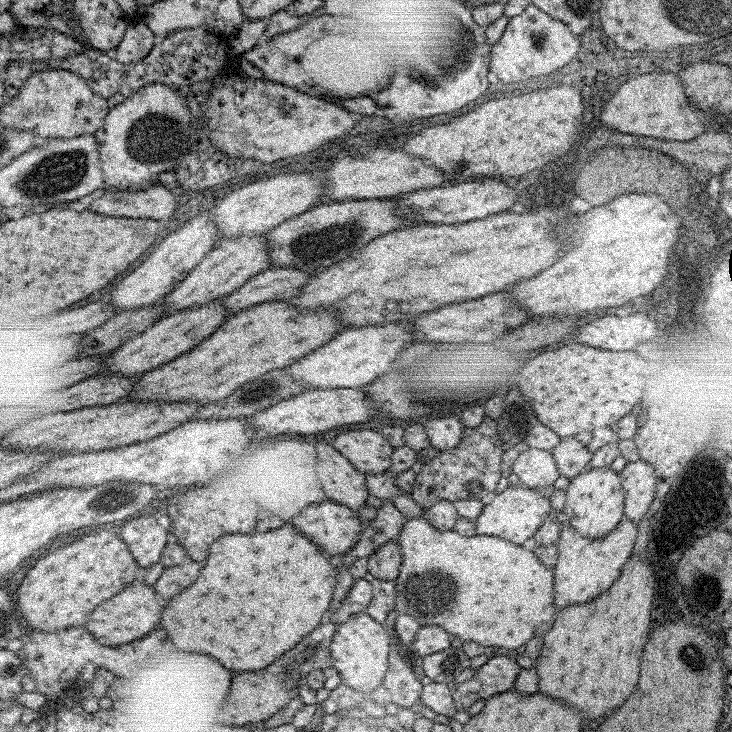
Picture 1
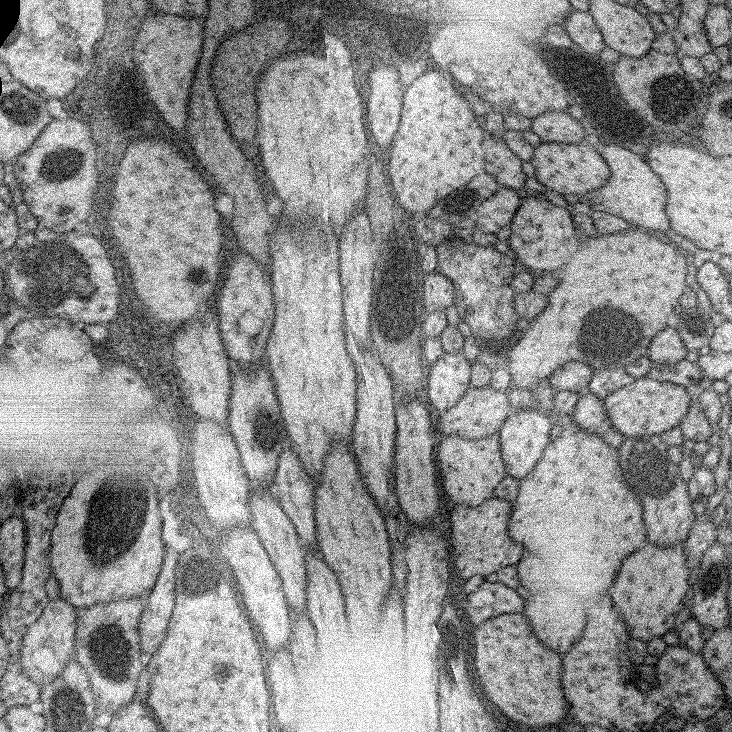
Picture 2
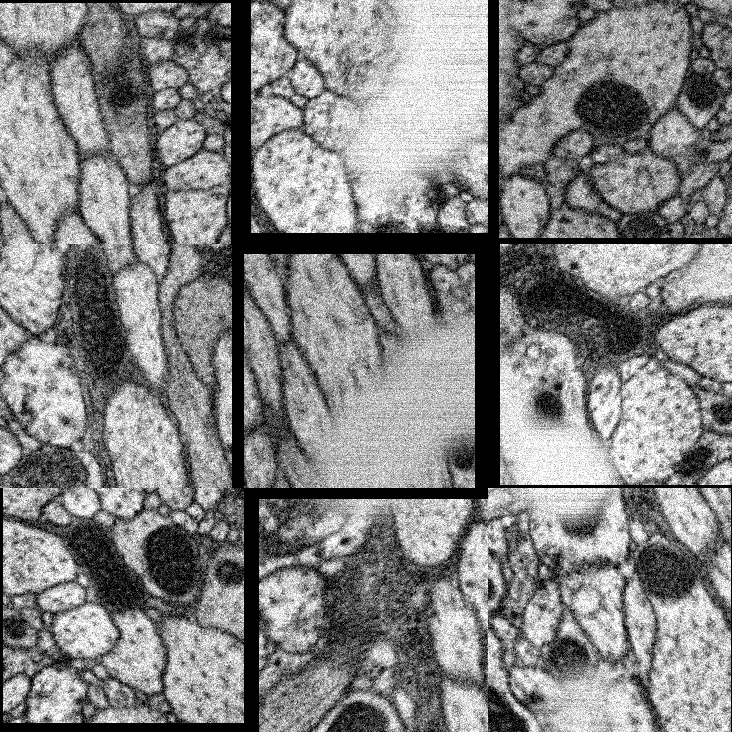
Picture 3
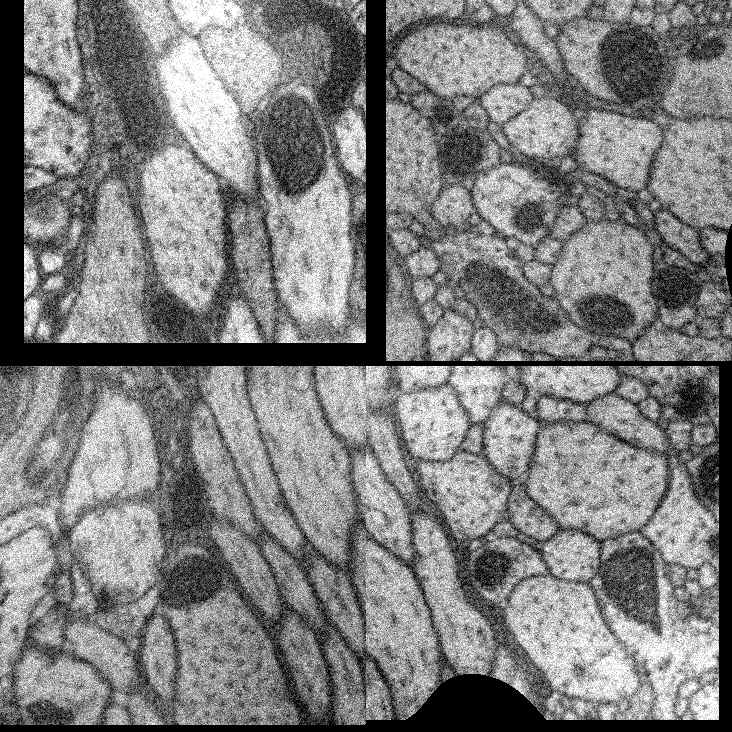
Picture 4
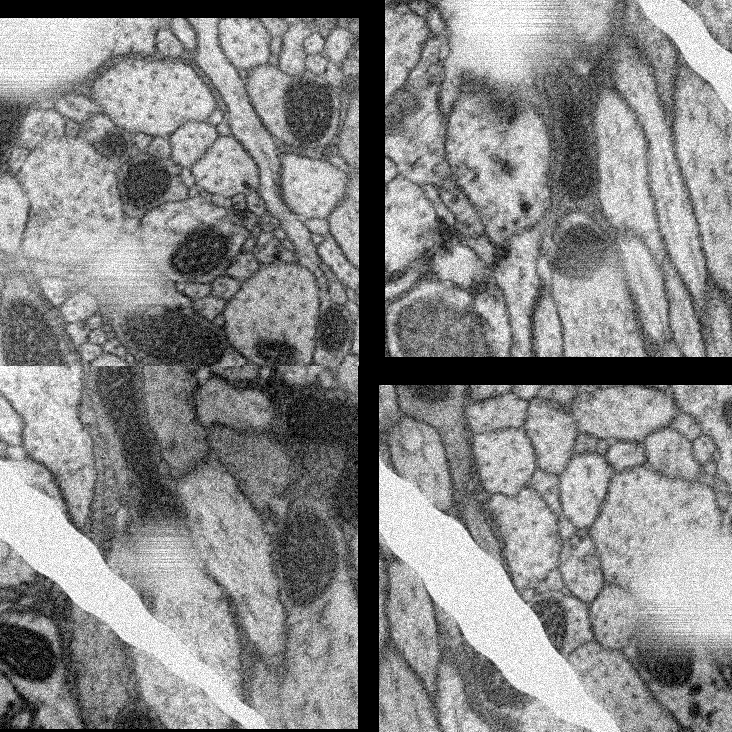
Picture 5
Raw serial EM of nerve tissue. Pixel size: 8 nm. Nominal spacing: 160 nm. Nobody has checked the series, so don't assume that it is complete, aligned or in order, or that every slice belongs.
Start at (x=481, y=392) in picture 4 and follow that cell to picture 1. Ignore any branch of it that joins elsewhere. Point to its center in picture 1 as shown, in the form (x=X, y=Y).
(x=485, y=592)

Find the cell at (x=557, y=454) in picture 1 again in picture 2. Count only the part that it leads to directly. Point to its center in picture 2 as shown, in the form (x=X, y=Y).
(x=502, y=164)

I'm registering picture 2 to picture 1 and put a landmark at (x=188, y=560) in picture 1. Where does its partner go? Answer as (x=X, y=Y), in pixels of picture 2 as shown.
(x=518, y=564)

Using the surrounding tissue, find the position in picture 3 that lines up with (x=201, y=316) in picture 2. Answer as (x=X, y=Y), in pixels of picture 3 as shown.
(x=442, y=546)

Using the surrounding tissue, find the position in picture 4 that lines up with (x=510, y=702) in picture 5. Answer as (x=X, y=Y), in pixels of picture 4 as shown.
(x=502, y=601)

